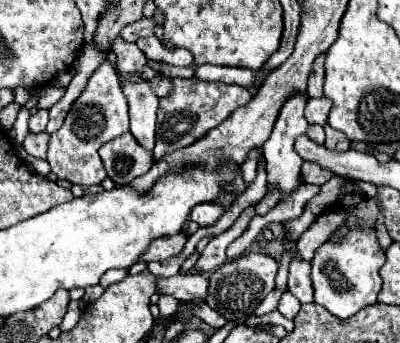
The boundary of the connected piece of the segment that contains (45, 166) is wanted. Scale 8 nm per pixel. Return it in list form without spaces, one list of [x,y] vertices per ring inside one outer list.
[[[28,156],[26,162],[33,168],[33,170],[43,176],[46,176],[51,172],[49,163],[46,160],[38,159],[32,156]]]

